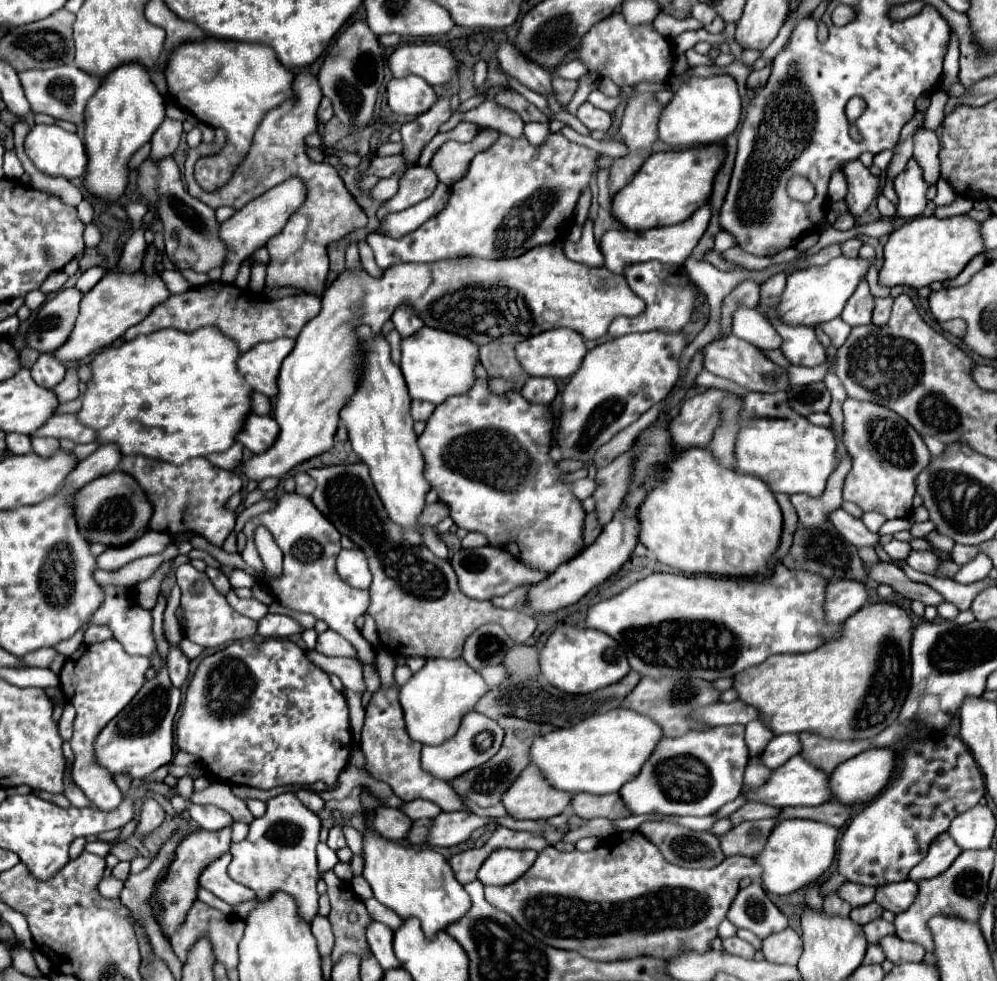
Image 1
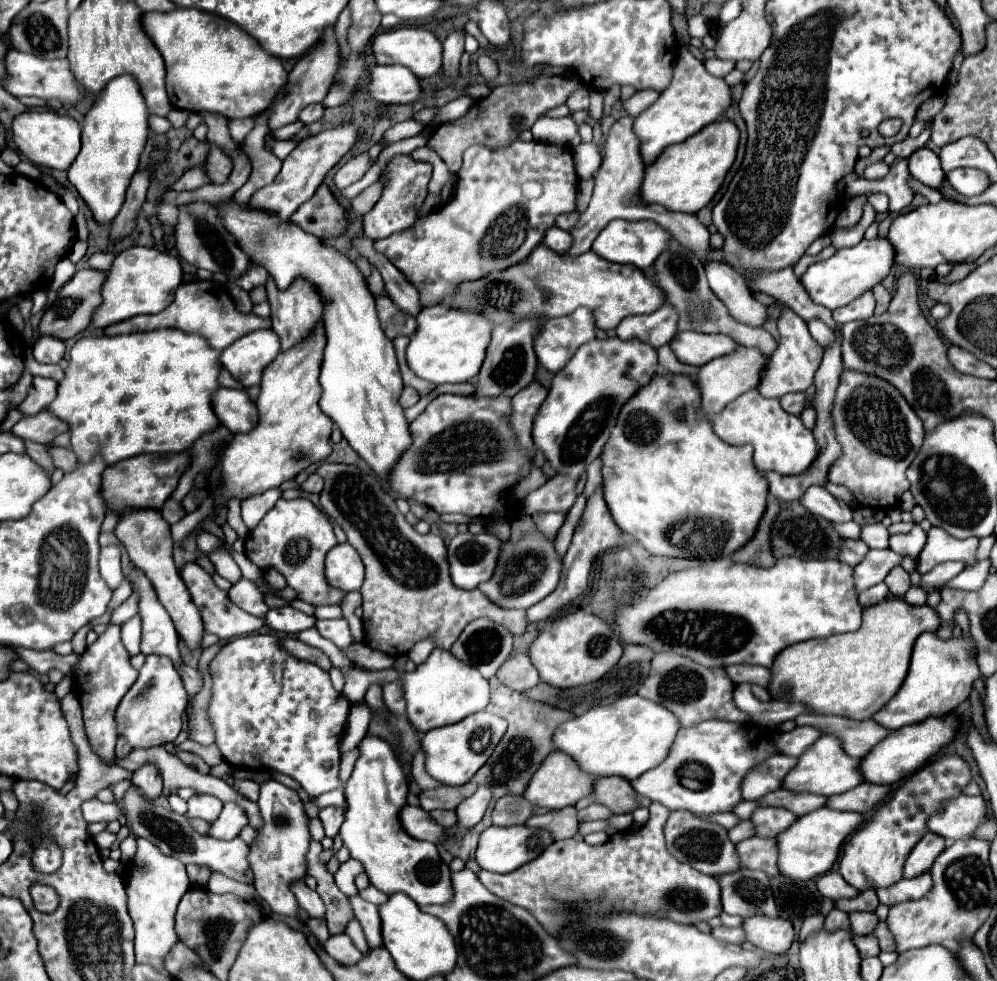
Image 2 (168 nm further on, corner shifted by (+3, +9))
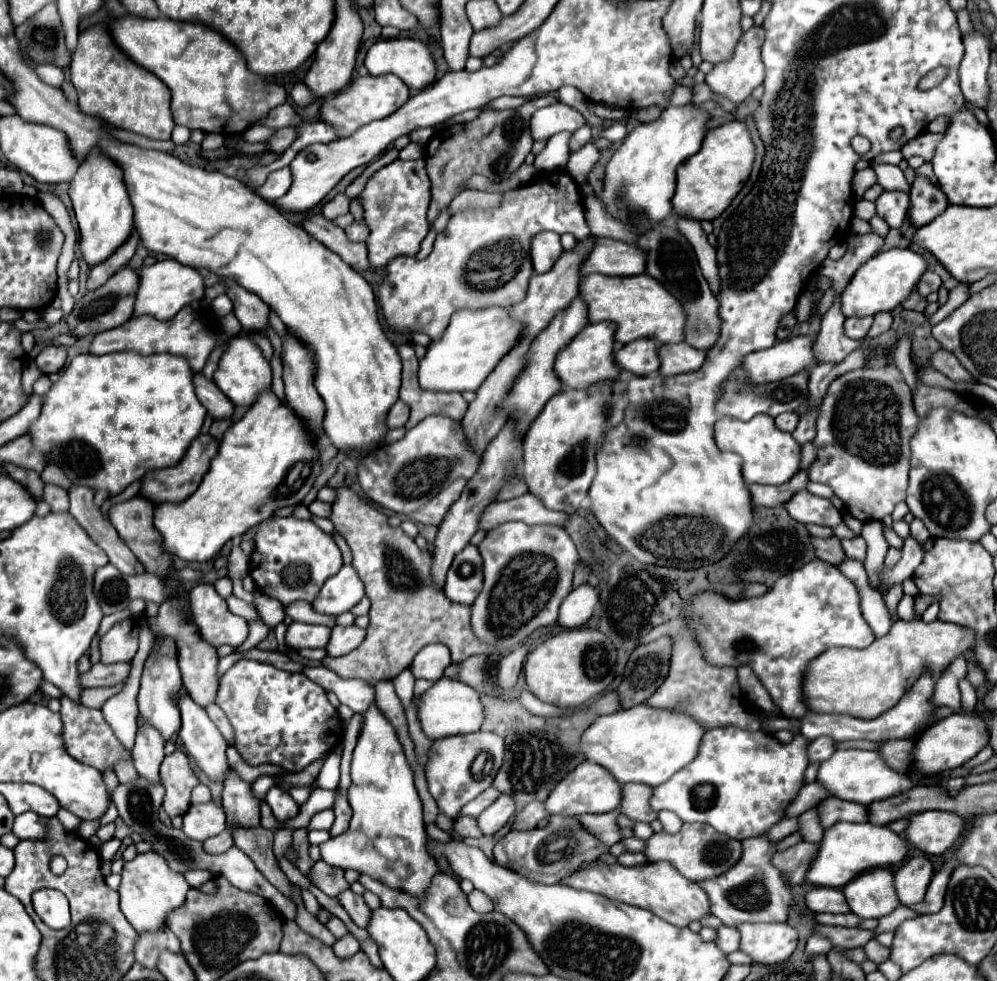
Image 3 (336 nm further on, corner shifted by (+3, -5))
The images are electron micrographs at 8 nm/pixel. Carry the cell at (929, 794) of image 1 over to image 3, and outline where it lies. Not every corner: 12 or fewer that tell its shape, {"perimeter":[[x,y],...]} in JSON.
{"perimeter":[[875,868],[843,886],[849,910],[881,918],[899,906],[893,870]]}

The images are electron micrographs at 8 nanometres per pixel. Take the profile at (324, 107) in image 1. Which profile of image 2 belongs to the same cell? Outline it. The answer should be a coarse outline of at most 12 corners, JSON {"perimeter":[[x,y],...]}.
{"perimeter":[[309,104],[299,114],[303,124],[313,124],[323,116],[323,104]]}

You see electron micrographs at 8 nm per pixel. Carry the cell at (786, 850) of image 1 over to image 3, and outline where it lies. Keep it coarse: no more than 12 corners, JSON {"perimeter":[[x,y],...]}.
{"perimeter":[[837,822],[805,880],[843,888],[897,868],[907,840],[887,826]]}

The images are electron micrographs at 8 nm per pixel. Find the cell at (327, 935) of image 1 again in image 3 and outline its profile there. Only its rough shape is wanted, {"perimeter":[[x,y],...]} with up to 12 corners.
{"perimeter":[[233,826],[233,840],[291,896],[287,876],[273,856],[273,830]]}

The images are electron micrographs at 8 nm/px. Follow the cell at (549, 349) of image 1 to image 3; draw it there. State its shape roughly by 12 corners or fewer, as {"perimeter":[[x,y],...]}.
{"perimeter":[[613,322],[589,324],[555,360],[565,388],[619,376]]}

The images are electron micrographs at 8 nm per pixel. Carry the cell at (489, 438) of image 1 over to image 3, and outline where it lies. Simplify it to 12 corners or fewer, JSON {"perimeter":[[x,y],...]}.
{"perimeter":[[429,416],[357,462],[365,496],[439,526],[477,472],[459,422]]}

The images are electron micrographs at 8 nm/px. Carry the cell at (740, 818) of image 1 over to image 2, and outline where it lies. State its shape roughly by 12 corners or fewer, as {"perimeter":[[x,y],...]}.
{"perimeter":[[767,792],[757,802],[803,816],[825,806],[825,796],[809,792]]}

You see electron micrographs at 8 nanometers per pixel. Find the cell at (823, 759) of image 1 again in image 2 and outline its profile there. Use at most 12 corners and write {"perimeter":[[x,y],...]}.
{"perimeter":[[801,714],[797,726],[821,728],[845,754],[865,756],[887,728],[875,720]]}

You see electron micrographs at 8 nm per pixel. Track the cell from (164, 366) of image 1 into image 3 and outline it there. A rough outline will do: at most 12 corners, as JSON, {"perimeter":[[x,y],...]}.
{"perimeter":[[75,356],[29,426],[111,498],[175,466],[207,410],[185,358]]}

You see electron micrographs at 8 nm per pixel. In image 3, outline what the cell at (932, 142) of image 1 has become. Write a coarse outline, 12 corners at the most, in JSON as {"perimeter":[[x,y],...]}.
{"perimeter":[[917,176],[909,222],[921,228],[949,206],[943,190]]}

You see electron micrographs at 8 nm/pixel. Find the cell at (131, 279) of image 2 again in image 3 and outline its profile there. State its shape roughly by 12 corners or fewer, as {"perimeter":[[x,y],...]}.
{"perimeter":[[177,260],[143,266],[135,314],[173,318],[205,296]]}

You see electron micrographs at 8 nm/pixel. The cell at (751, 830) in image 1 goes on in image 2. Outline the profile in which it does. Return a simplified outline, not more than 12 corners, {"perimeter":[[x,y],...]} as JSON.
{"perimeter":[[757,808],[751,814],[755,836],[773,838],[793,822],[781,808]]}

